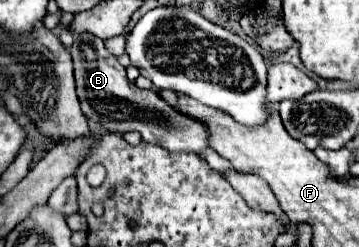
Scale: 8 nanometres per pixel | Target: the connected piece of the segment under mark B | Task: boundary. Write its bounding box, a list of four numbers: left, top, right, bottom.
[71,33,211,155]

